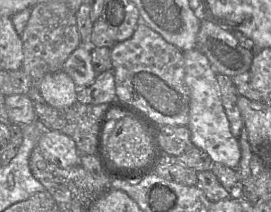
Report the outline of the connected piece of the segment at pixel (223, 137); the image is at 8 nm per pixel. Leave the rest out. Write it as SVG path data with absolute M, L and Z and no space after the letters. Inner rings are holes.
M197 48L182 51L184 58L185 83L189 89L189 120L191 142L194 147L205 151L213 162L232 169L241 158L239 143L230 131L230 124L222 106L216 73L207 57Z

